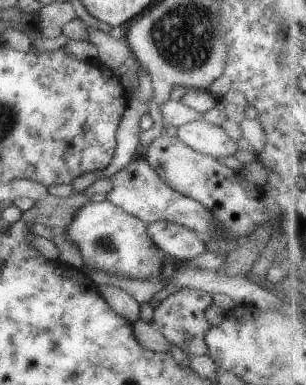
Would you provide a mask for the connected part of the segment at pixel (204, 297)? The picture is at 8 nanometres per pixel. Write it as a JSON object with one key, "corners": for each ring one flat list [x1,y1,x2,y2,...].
{"corners":[[178,289,152,310,153,321,163,336,185,354,207,356,209,349,205,344,205,335,212,325,205,318,205,311,213,303,213,297,209,293,195,289]]}

